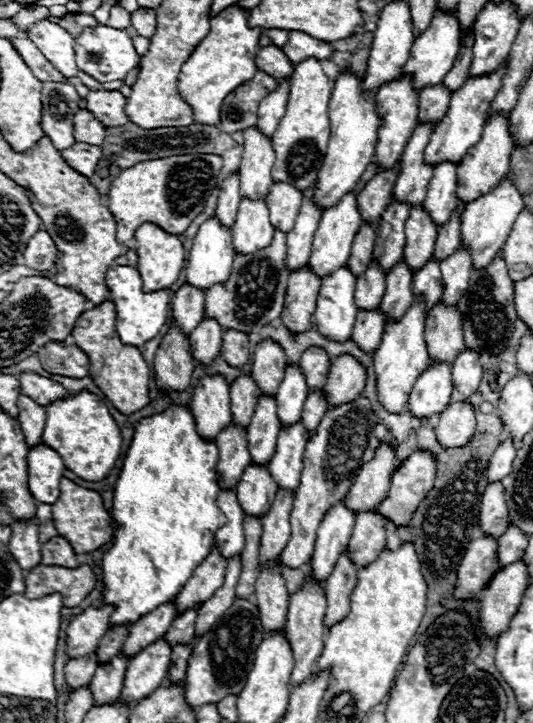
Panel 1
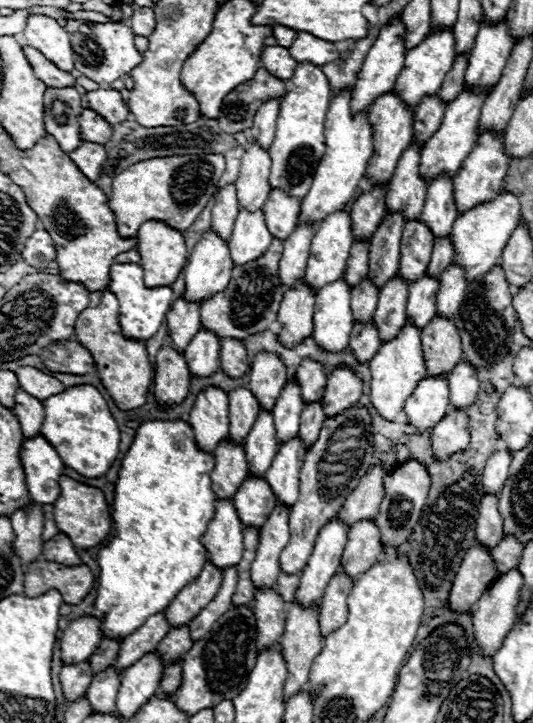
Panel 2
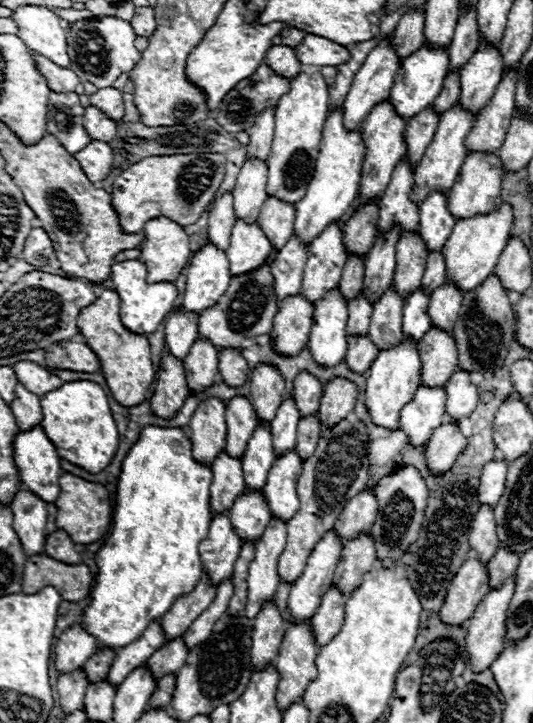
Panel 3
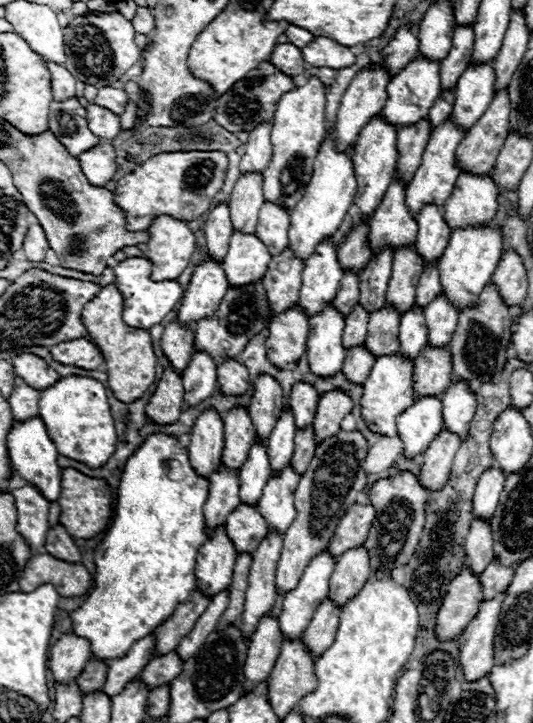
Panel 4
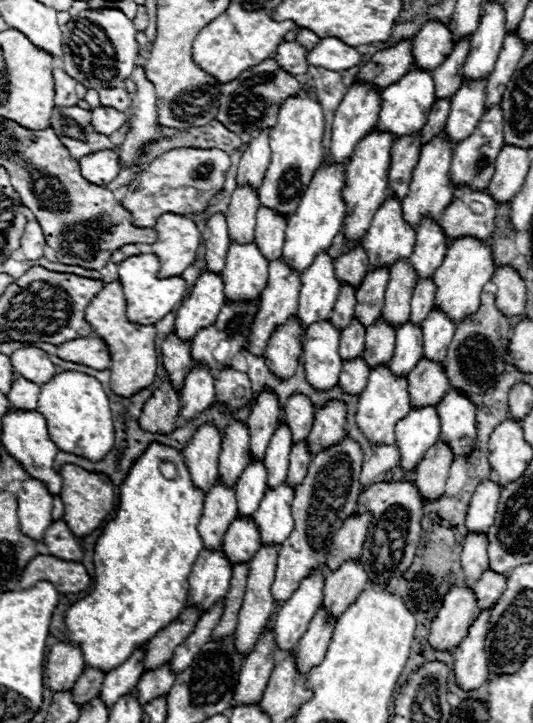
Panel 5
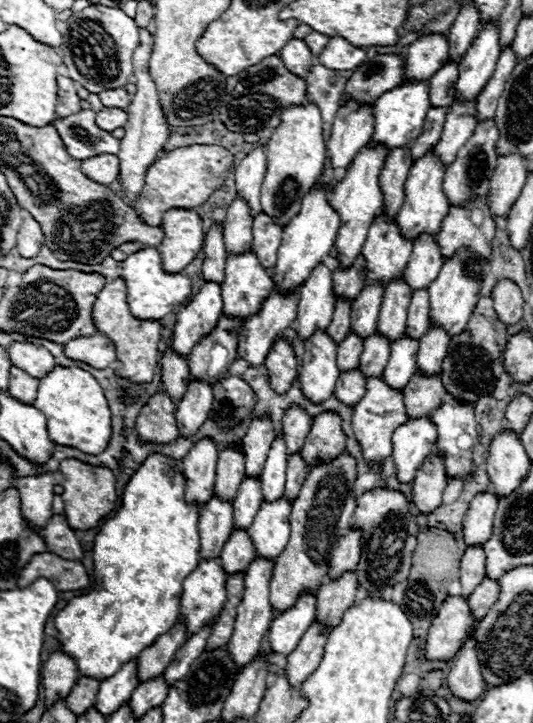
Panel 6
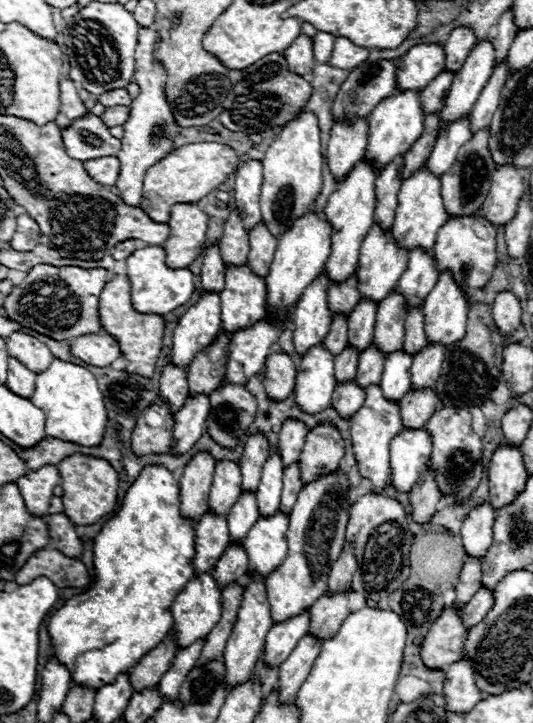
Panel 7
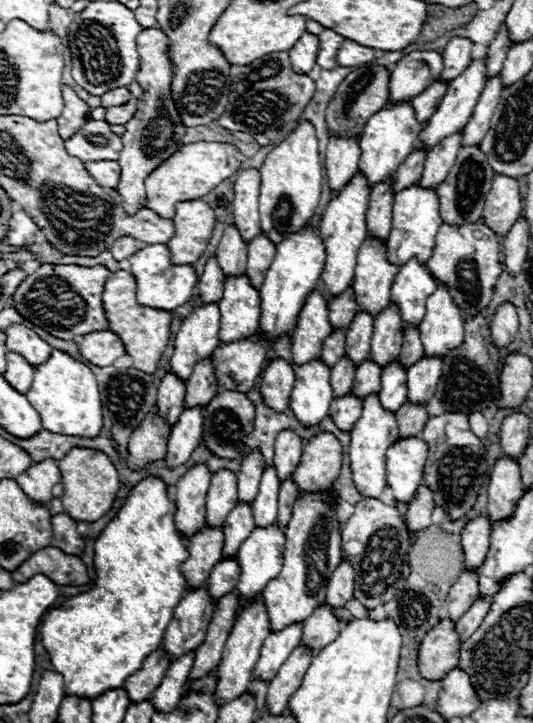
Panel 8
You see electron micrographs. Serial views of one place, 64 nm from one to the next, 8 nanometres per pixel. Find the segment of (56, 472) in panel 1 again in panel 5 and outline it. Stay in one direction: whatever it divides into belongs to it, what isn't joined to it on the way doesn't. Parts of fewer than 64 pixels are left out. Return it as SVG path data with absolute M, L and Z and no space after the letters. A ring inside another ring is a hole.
M10 410L4 418L6 420L4 420L4 430L2 430L2 444L4 444L6 452L14 454L14 458L18 458L18 462L22 462L22 468L32 478L44 482L52 496L58 496L62 490L62 478L54 470L54 458L56 458L58 448L48 436L44 416L40 412L12 412Z

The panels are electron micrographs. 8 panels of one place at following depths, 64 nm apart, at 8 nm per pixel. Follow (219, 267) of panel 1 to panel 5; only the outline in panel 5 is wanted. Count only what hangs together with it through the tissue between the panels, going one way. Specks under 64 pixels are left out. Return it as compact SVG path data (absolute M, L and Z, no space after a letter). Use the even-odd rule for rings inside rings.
M204 270L178 308L176 334L182 340L192 340L200 328L212 326L224 304L224 298L226 294L222 276Z

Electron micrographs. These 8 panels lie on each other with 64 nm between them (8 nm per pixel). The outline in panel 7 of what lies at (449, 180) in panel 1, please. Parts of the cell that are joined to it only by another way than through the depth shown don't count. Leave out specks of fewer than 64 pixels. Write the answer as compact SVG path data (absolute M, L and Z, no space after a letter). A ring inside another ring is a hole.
M414 248L408 258L408 266L402 272L396 290L404 294L408 302L408 310L422 304L426 294L434 288L438 282L438 268L434 254L422 248Z

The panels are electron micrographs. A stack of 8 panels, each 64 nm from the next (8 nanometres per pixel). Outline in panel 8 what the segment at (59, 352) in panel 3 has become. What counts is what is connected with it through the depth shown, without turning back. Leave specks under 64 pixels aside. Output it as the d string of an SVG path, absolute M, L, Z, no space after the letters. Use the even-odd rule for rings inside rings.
M110 330L92 332L92 334L82 336L78 342L78 350L84 360L96 366L110 366L116 358L126 354L122 340Z

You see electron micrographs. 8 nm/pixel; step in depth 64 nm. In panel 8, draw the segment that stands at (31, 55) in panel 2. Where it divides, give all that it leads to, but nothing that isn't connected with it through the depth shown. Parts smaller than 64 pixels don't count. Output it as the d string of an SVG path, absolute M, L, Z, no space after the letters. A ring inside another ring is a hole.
M66 84L62 86L62 98L64 98L64 110L56 120L58 120L58 130L60 130L62 138L66 140L74 132L78 132L80 126L88 120L90 108L88 108L88 104L84 100L78 98L74 88L70 88Z

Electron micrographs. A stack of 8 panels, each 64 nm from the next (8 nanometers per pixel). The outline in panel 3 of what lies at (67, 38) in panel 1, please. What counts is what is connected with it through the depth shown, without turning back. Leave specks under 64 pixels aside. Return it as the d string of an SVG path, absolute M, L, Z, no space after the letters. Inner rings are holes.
M20 6L12 12L20 32L18 36L26 46L62 68L70 68L66 30L60 26L60 18L42 6Z

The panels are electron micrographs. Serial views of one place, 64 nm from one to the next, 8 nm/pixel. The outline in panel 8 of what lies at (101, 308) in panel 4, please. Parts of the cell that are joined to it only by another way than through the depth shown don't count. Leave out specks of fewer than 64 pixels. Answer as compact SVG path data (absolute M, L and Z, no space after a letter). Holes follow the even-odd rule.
M118 270L114 272L104 286L102 292L102 304L106 306L106 320L110 322L108 330L118 334L120 340L124 342L126 354L132 356L134 364L132 368L142 370L146 374L154 374L156 364L166 350L168 338L170 338L170 312L166 310L154 310L154 308L144 308L136 302L136 280L130 272Z

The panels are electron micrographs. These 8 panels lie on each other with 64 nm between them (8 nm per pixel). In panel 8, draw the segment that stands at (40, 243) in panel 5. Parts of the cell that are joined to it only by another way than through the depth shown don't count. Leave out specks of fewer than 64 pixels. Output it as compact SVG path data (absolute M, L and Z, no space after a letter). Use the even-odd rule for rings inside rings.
M24 210L14 212L10 218L10 234L4 242L10 246L20 246L20 248L30 246L34 244L38 230L40 228L34 224L34 220Z

